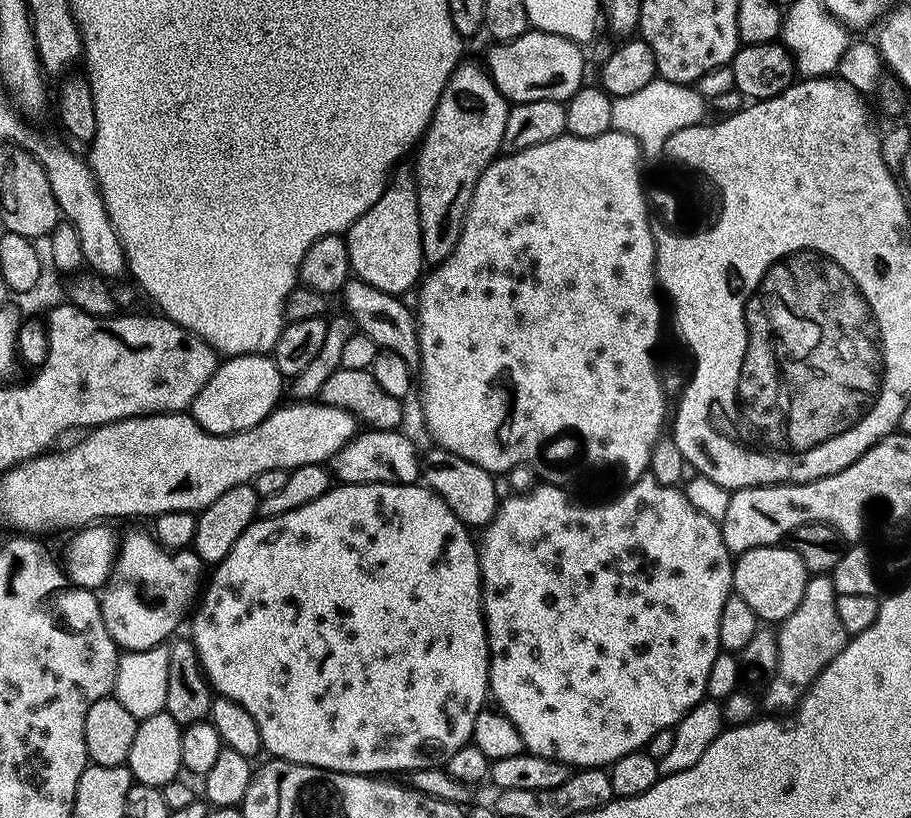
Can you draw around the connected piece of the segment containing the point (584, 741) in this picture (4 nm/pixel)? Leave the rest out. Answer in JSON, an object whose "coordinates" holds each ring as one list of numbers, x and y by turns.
{"coordinates":[[651,479,642,490,633,490,618,502,616,494,586,496,561,495,545,482,521,496,501,499,496,516,483,529,478,540,480,585,484,591,484,625,488,631,488,686,495,707,510,718,522,736,527,751,542,758,557,760,573,769,607,769,622,754,641,751,663,728,675,729,676,723,701,700,708,690,710,668,722,652,718,638,718,622,722,606,733,595,733,553,724,544,717,521,698,514,679,487,662,486]]}

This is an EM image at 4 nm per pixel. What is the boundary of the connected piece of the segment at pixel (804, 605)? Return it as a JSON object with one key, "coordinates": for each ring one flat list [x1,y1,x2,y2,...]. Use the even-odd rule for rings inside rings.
{"coordinates":[[809,575,802,602,798,602,798,610,779,621,775,629,778,670,774,670,770,686,762,693,762,708,768,711,765,713,791,713,822,670,826,670,826,666,830,666,830,662,834,662,834,658,838,658,838,654,842,654,847,646,850,637,846,630,842,630,842,622,838,618,837,595,831,575]]}

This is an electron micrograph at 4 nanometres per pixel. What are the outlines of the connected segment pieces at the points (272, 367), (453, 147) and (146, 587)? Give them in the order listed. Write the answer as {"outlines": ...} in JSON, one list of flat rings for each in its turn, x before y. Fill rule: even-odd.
{"outlines":[[[271,355,234,356,225,359,223,362,217,363,216,372,210,378,210,382,206,382,206,386,202,386,202,390,194,398,190,415,205,430,216,436,229,436,232,432,253,428,258,426,258,422,265,420,272,413,273,408,281,403,280,383,282,383,282,377]],[[467,62,457,64,452,72,452,77,446,82,442,98,418,145,420,157,416,160,414,179,421,228,421,254,423,263,428,266,446,262,446,258,450,258,450,254,454,254,454,248,458,246,458,238,462,238,466,214,470,210,474,190,478,186,478,178,482,178,484,171,502,152,503,135,510,104,496,89,495,82,488,72,480,64,479,66,467,64]],[[123,533,116,564,99,593,102,622,106,622,117,648,141,652,165,643,183,620,185,623,190,606,197,603,205,576,206,565,196,552,164,548,149,533]]]}

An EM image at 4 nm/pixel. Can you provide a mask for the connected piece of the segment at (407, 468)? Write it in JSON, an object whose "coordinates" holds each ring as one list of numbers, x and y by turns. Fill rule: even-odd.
{"coordinates":[[368,428,357,431,352,440,342,450,332,455,330,471,340,484,414,484,422,476,422,452,416,449,416,444,408,436,403,436,403,431,391,428,378,430]]}

